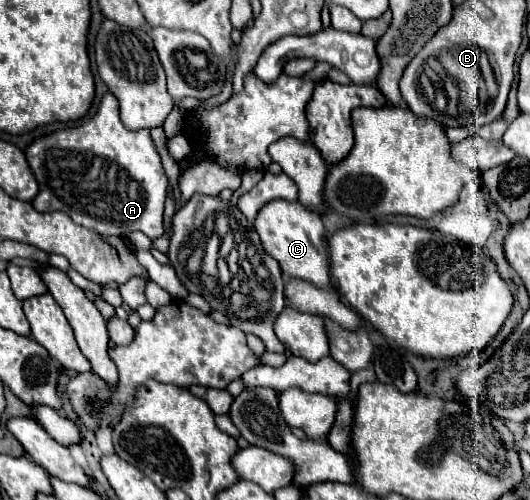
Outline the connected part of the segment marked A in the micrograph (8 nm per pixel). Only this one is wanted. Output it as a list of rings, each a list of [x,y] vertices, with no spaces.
[[[107,92],[99,104],[97,114],[81,126],[65,128],[53,132],[51,136],[43,136],[35,140],[27,148],[27,162],[39,182],[39,194],[33,200],[35,210],[39,212],[65,212],[73,222],[85,226],[87,230],[95,230],[101,236],[119,236],[125,238],[131,232],[143,232],[151,240],[163,234],[163,202],[167,176],[161,166],[161,158],[155,150],[149,130],[131,132],[123,126],[119,118],[119,102]]]

